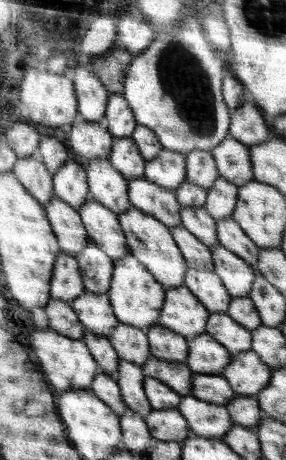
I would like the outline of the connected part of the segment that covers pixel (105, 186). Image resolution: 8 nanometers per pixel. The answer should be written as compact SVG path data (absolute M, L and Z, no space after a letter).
M92 158L84 162L90 197L116 215L126 213L129 204L127 178L118 172L108 158Z

